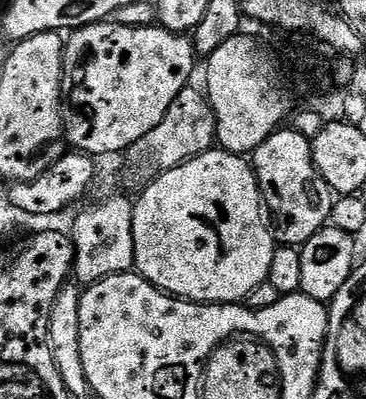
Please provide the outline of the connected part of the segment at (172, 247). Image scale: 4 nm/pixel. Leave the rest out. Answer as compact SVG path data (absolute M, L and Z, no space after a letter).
M209 150L158 175L143 188L146 189L142 197L134 204L134 268L149 284L196 304L236 304L246 301L256 286L269 281L276 236L268 223L249 159L232 152Z

